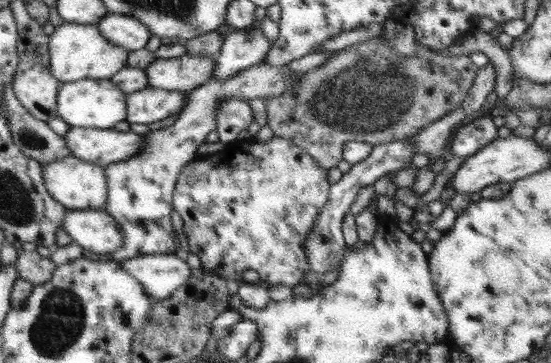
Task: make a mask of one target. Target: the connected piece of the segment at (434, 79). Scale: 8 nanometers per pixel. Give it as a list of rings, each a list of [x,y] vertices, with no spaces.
[[[379,36],[332,53],[326,63],[305,72],[293,89],[263,98],[268,126],[274,136],[292,140],[292,144],[300,146],[321,169],[326,170],[343,160],[344,143],[358,141],[380,146],[412,137],[412,134],[422,131],[463,104],[479,69],[468,55],[451,57],[444,51],[432,50],[420,44],[418,40],[415,40],[415,45],[417,55],[405,57],[383,43]]]

